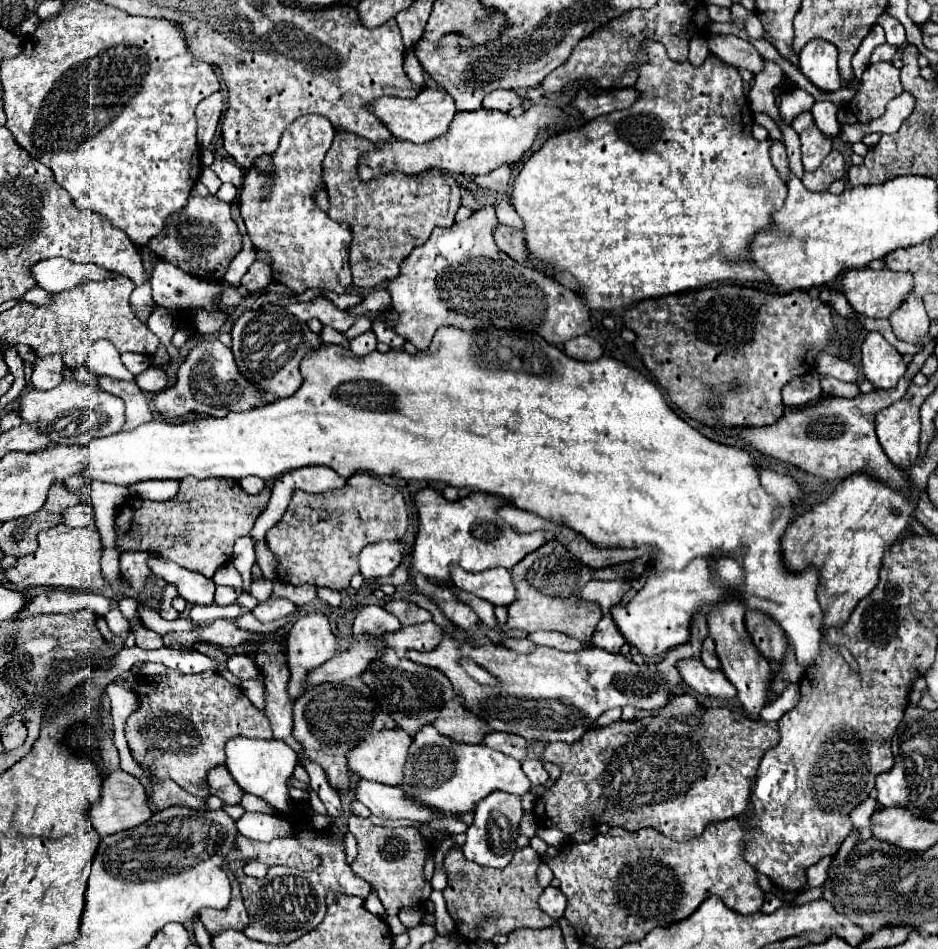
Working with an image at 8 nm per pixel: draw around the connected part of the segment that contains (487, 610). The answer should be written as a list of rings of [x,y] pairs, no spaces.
[[[464,592],[464,598],[468,598],[468,602],[472,602],[472,608],[476,610],[476,614],[478,614],[478,618],[480,618],[482,624],[486,624],[490,630],[500,631],[498,622],[496,622],[496,616],[494,616],[494,608],[496,606],[492,602],[482,600],[482,598],[476,598],[476,596],[468,594],[468,592]]]

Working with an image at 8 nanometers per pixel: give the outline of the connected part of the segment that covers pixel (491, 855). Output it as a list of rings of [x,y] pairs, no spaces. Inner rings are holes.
[[[496,792],[476,804],[474,810],[474,822],[466,830],[466,842],[462,846],[462,852],[466,860],[476,862],[480,866],[490,866],[490,868],[504,868],[512,860],[516,852],[516,838],[518,838],[518,824],[522,820],[522,806],[520,806],[520,796]]]

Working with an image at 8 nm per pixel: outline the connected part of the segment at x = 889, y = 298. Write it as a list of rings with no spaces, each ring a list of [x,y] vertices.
[[[862,268],[862,270],[846,272],[842,284],[844,284],[844,294],[848,302],[858,314],[864,314],[870,318],[890,318],[892,310],[898,310],[904,298],[912,292],[914,276],[910,272],[894,272],[888,268],[882,268],[882,270]]]

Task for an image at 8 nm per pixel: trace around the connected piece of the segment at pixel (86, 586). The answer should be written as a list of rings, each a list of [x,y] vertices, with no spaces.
[[[58,524],[54,528],[42,530],[38,534],[38,550],[18,558],[18,566],[6,570],[6,578],[14,582],[20,590],[28,586],[56,586],[56,588],[74,588],[74,590],[100,590],[104,584],[100,572],[100,558],[104,546],[96,524],[82,528],[68,528]]]

